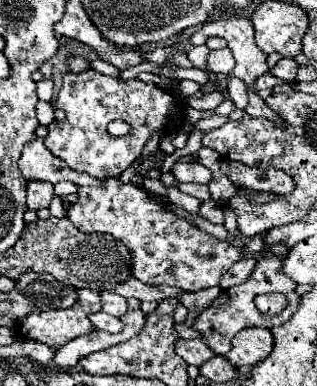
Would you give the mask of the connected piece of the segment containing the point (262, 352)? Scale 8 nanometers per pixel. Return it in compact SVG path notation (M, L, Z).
M248 327L232 339L232 349L224 355L224 359L232 367L242 367L242 365L256 365L258 361L266 359L272 351L272 333L268 329L256 329Z

